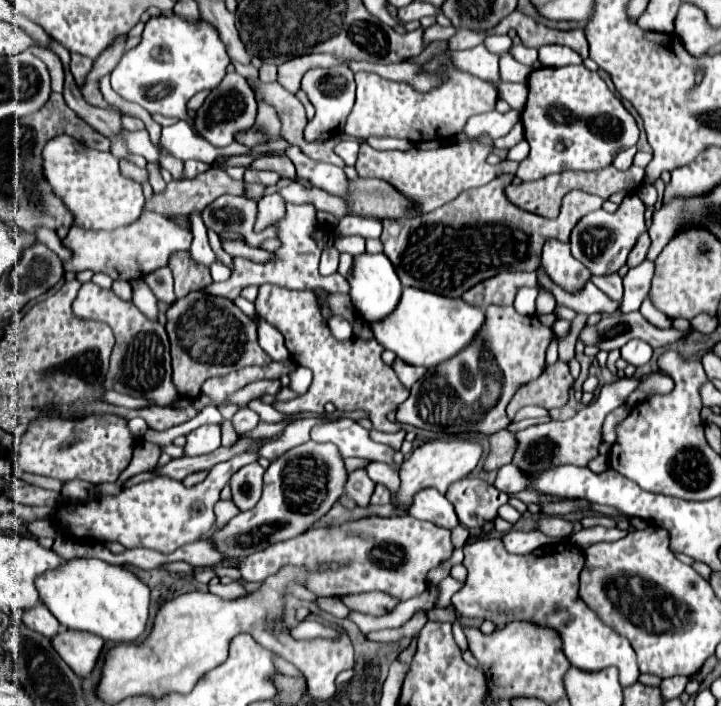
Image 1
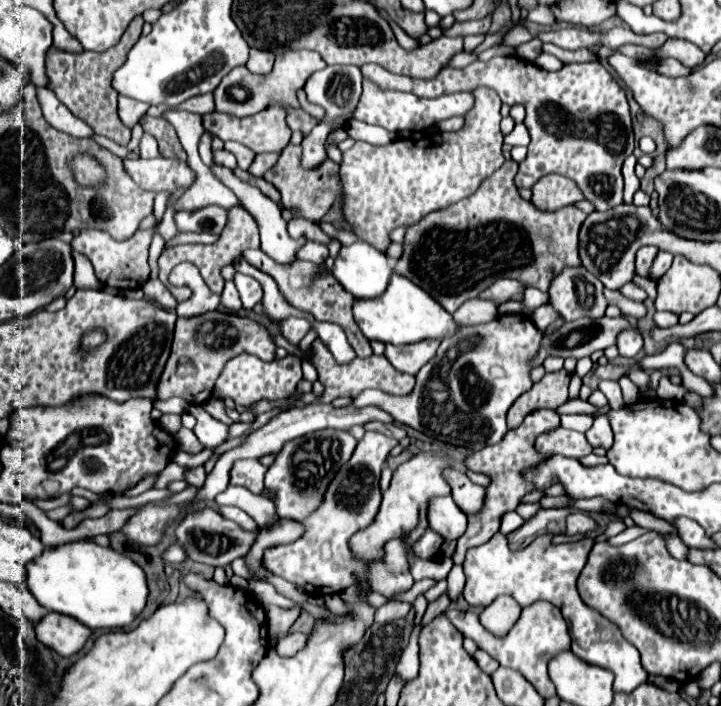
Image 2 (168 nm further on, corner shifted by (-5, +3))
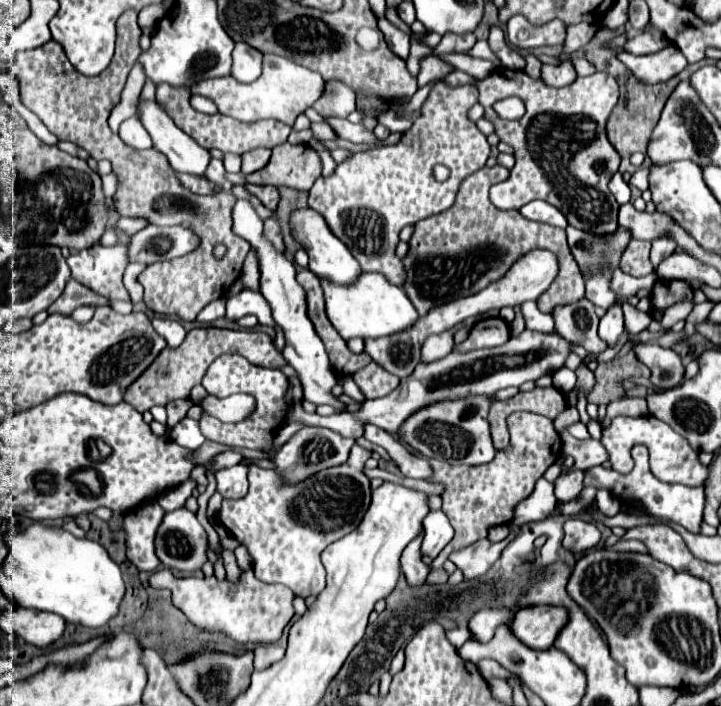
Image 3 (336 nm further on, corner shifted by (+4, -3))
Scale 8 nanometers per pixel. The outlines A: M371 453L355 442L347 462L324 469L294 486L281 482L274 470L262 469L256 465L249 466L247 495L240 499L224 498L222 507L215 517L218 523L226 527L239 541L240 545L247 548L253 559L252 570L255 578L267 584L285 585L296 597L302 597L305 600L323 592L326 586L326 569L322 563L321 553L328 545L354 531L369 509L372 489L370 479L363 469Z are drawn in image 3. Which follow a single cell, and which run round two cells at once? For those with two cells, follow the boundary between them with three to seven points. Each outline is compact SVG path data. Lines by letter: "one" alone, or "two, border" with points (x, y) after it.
A: one

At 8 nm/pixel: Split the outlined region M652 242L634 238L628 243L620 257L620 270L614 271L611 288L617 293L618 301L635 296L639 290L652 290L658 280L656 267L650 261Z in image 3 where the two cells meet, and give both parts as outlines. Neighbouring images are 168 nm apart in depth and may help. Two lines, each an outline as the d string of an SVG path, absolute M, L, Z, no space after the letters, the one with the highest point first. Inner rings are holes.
M634 238L628 243L627 250L624 250L620 257L620 270L633 277L643 277L656 271L656 267L650 261L650 250L652 242Z
M616 270L611 280L611 288L616 291L618 301L622 301L626 297L635 296L639 290L644 288L652 290L657 280L657 273L650 273L639 278L624 273L623 270Z

